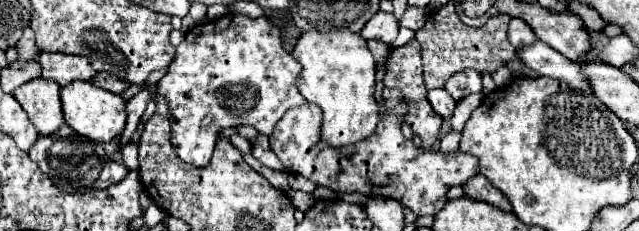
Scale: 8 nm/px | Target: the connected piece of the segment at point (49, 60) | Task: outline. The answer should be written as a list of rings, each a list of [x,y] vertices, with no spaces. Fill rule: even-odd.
[[[40,54],[42,64],[42,78],[56,80],[60,86],[66,86],[74,80],[88,80],[92,82],[96,70],[92,70],[90,60],[86,56],[68,56],[68,54]]]

